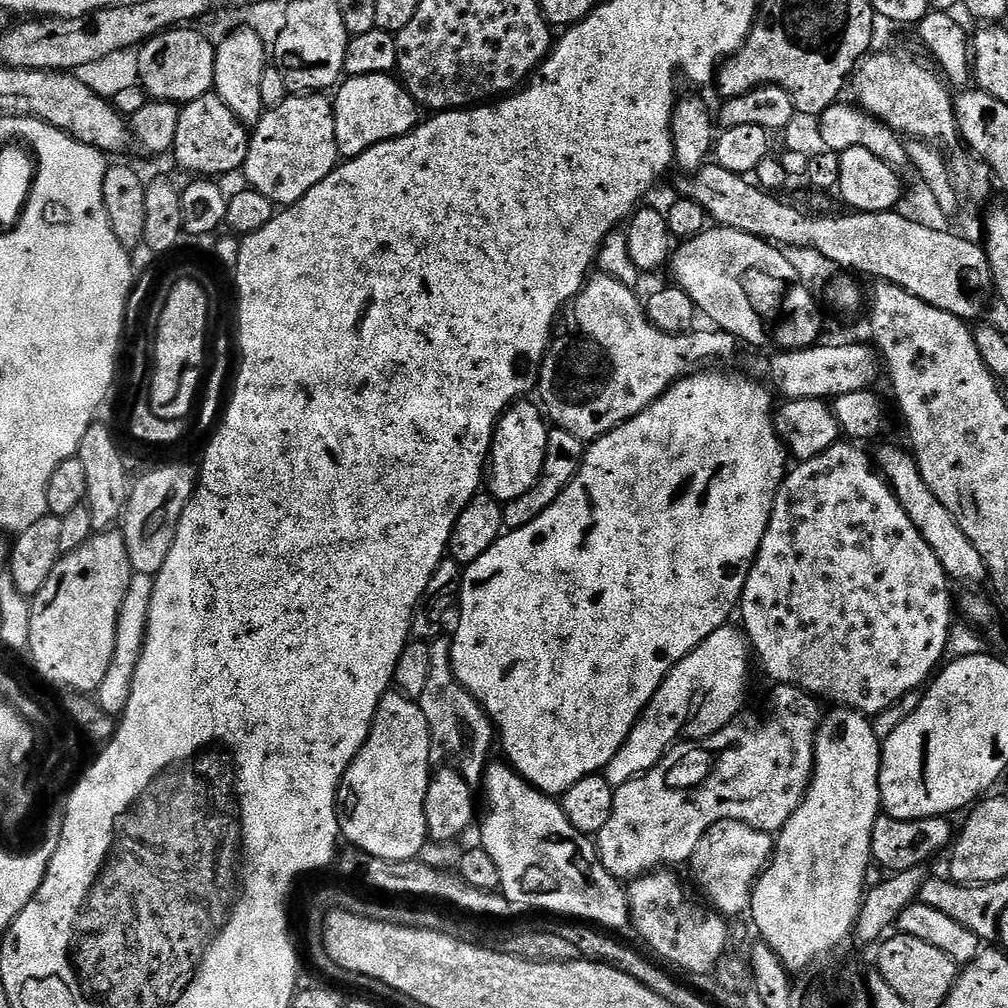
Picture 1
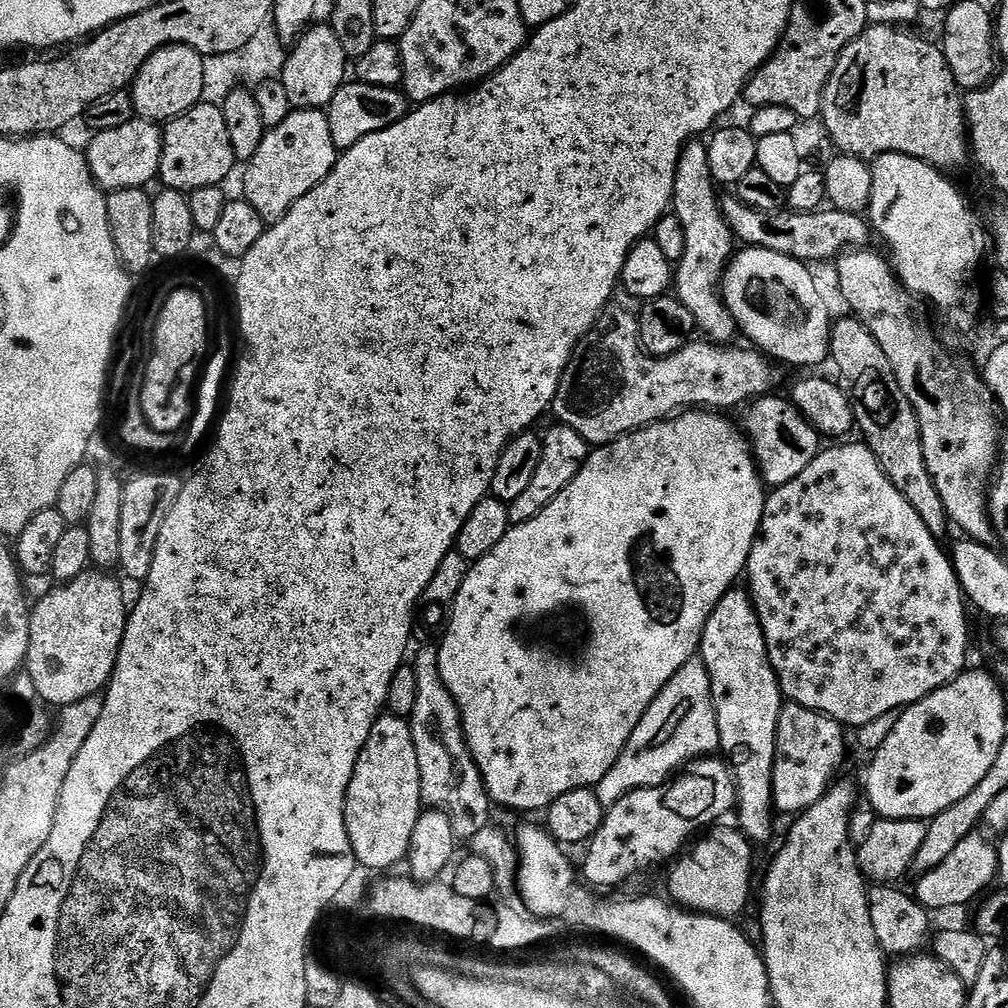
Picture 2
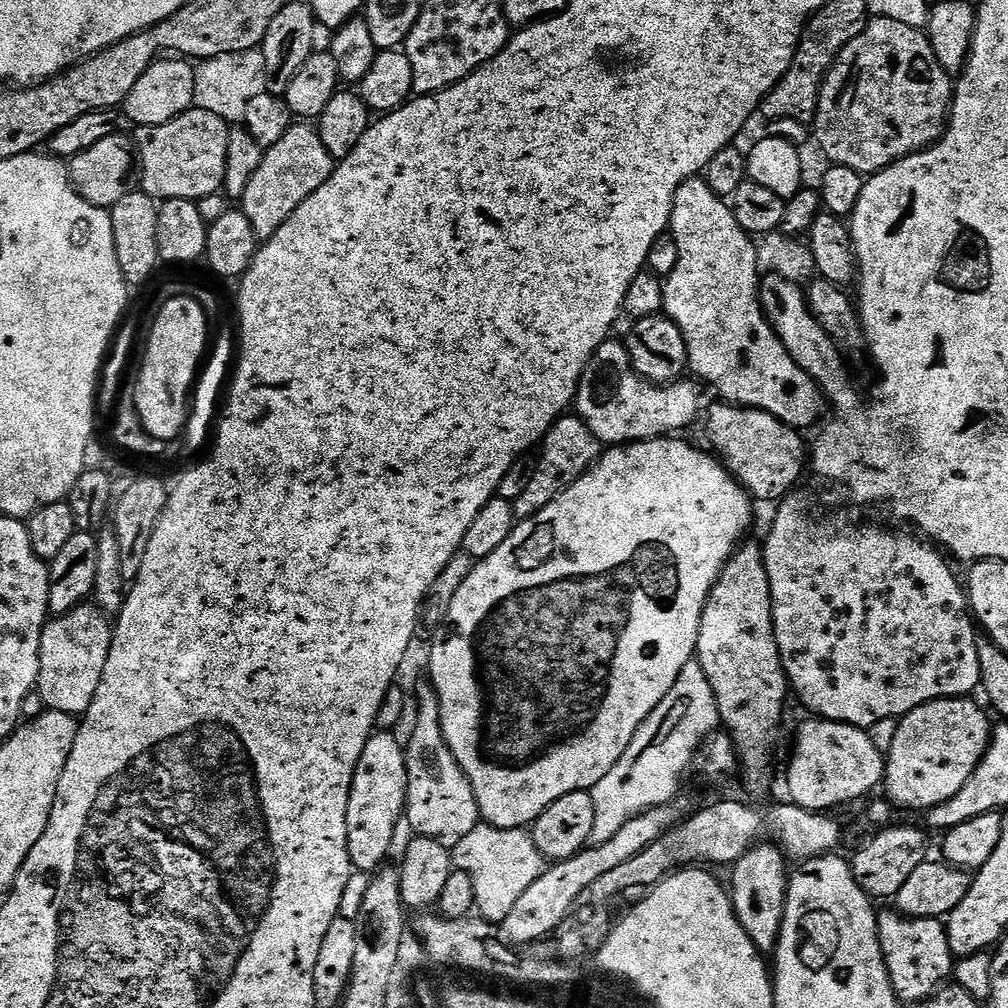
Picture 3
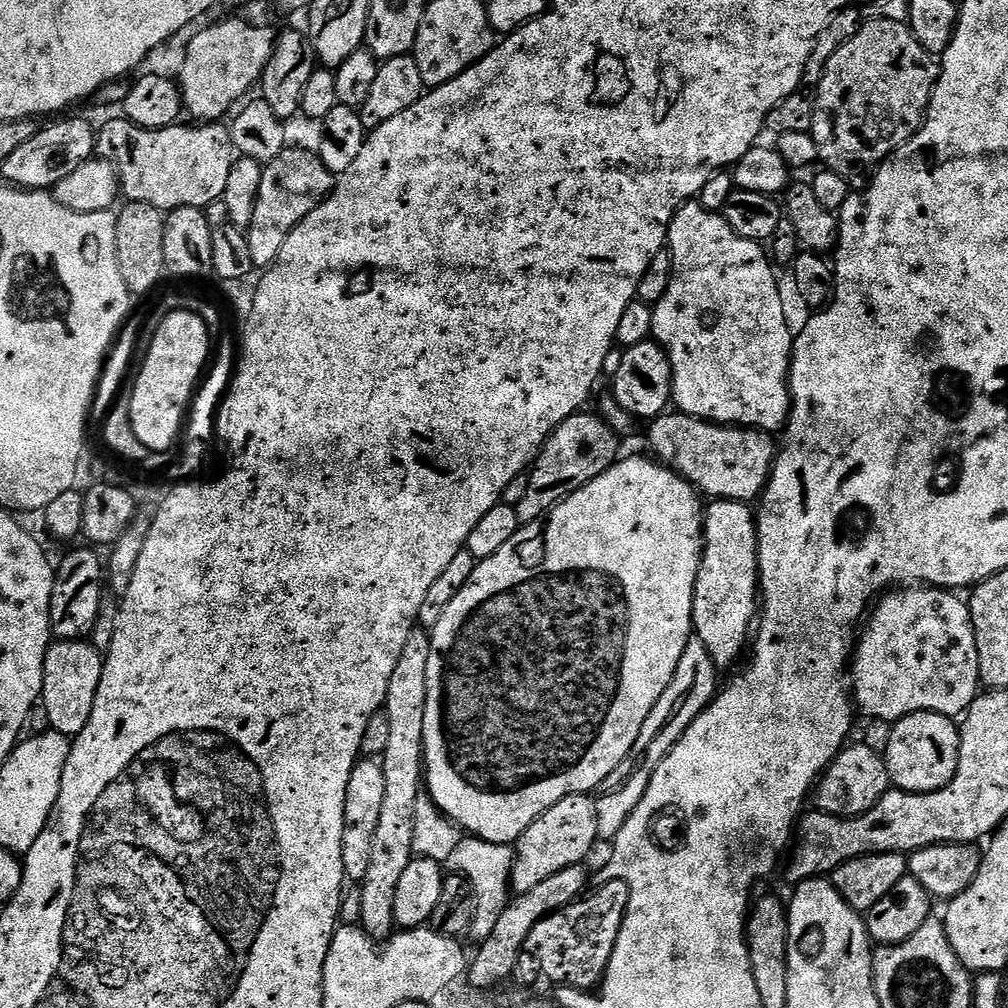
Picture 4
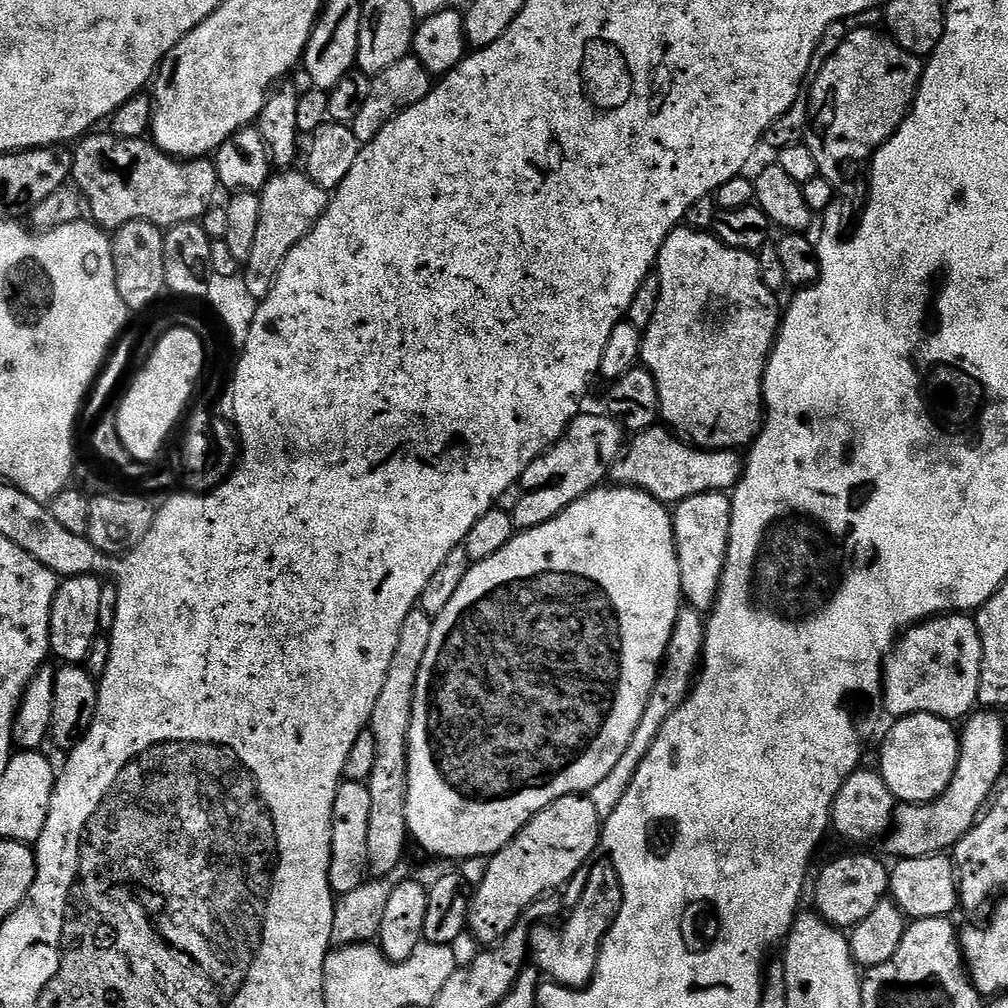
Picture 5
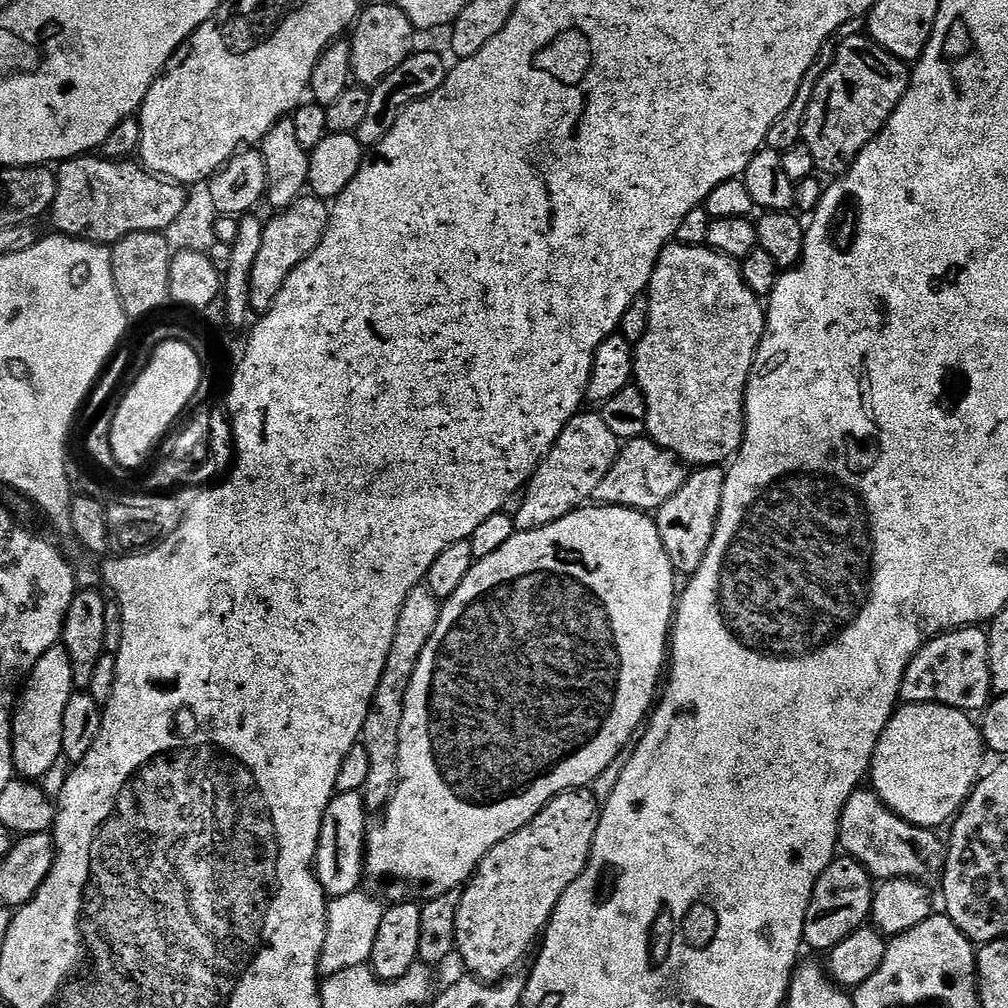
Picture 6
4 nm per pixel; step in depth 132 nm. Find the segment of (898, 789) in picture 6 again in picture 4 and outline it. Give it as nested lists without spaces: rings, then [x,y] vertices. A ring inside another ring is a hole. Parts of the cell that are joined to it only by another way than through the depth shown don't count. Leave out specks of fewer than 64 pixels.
[[[915,712],[892,724],[886,763],[891,783],[909,794],[933,792],[950,782],[958,770],[960,730],[957,721],[937,712]]]

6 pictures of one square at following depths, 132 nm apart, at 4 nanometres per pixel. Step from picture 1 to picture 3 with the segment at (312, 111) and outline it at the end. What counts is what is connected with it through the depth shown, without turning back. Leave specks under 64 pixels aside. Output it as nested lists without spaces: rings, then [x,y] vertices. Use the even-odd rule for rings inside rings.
[[[296,122],[291,128],[270,146],[258,166],[254,170],[254,178],[250,178],[250,186],[246,186],[242,197],[242,210],[246,218],[250,218],[250,226],[254,226],[257,237],[261,241],[269,240],[286,218],[330,178],[334,161],[322,142],[319,131],[311,123]]]

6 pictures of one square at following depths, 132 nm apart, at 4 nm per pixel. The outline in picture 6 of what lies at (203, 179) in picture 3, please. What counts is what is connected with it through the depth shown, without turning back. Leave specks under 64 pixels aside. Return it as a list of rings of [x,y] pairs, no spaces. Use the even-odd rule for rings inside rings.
[[[89,154],[59,165],[50,217],[59,235],[111,246],[130,234],[165,233],[186,205],[187,196],[185,185],[166,180],[131,159],[105,160],[103,155]]]

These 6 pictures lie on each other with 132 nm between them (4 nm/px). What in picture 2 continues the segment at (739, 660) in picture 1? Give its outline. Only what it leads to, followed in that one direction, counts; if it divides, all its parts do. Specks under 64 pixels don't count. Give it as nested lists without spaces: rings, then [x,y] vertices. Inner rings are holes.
[[[693,658],[684,663],[682,670],[678,670],[678,674],[666,682],[658,698],[654,698],[634,734],[630,734],[618,762],[610,766],[606,778],[596,785],[598,798],[606,806],[614,805],[634,790],[665,783],[689,762],[711,757],[719,746],[720,735],[708,671],[703,660]]]

